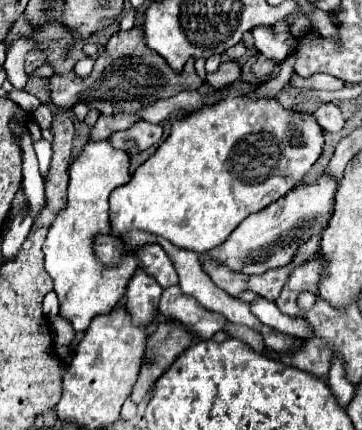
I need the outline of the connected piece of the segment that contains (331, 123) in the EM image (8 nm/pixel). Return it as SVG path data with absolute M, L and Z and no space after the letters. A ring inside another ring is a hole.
M329 102L329 104L321 104L321 106L313 112L313 116L315 116L315 120L321 124L321 128L327 130L327 132L339 132L339 130L343 128L343 124L345 124L339 108L337 108L335 104L331 104L331 102Z

